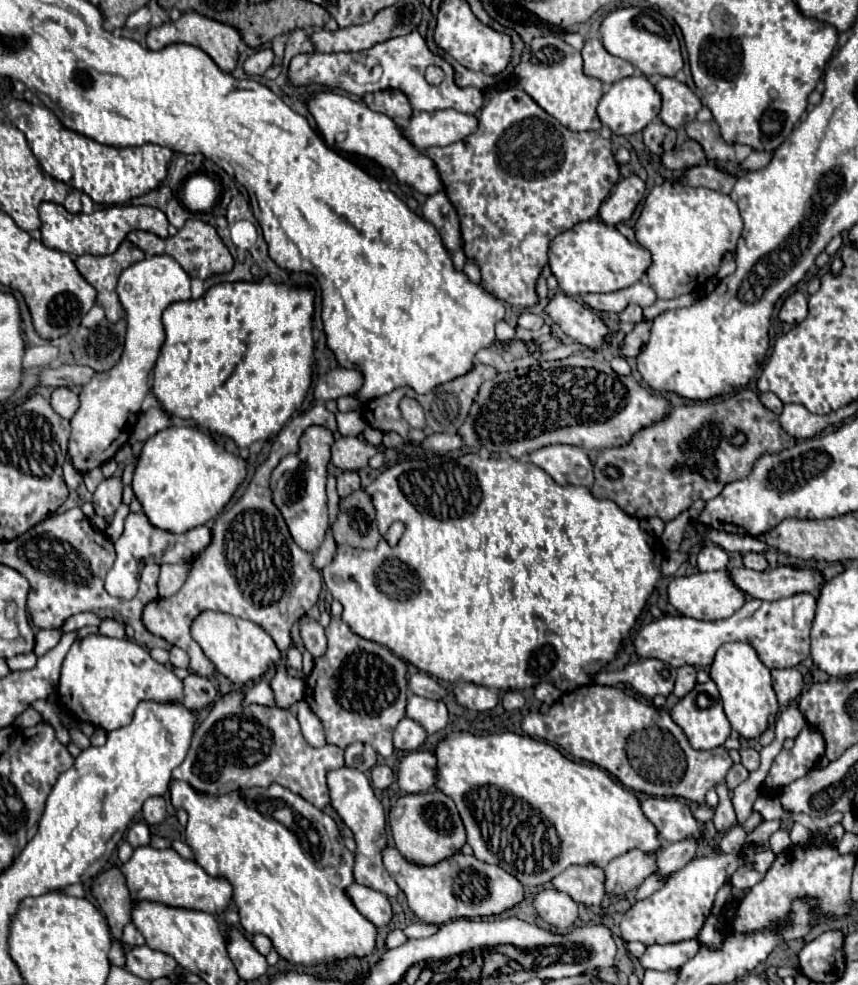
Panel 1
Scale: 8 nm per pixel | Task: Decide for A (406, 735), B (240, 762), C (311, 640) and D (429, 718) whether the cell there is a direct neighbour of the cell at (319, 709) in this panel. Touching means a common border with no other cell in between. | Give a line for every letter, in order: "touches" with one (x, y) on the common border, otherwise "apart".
A: touches (394, 730)
B: touches (334, 744)
C: touches (326, 644)
D: touches (406, 704)

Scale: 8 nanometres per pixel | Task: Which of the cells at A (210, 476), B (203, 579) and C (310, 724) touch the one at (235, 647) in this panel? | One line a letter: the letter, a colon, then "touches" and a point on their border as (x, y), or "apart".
A: apart
B: touches (234, 616)
C: apart

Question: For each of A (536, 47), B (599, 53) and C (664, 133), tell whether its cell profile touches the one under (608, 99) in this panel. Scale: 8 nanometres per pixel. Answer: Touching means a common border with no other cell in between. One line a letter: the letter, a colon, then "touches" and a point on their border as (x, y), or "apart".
A: touches (597, 114)
B: touches (621, 78)
C: touches (649, 122)

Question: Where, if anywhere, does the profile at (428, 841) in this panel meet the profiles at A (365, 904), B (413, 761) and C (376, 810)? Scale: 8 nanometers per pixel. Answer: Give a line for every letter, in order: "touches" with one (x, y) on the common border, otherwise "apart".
A: apart
B: touches (417, 792)
C: touches (386, 824)

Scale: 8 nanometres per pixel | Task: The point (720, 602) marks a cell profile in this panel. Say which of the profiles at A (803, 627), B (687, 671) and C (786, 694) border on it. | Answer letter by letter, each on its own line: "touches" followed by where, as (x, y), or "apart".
A: touches (710, 620)
B: apart
C: apart

